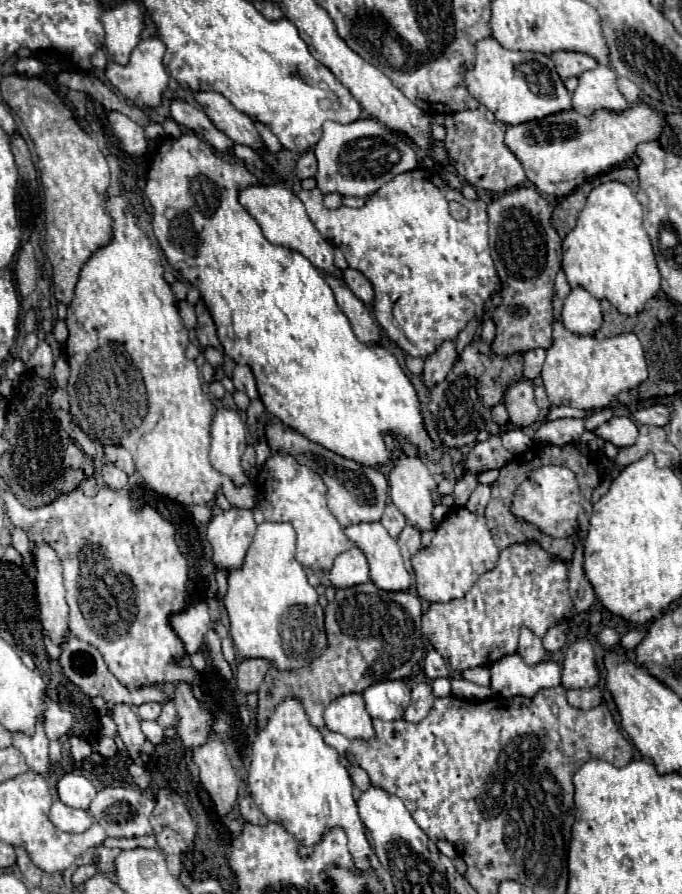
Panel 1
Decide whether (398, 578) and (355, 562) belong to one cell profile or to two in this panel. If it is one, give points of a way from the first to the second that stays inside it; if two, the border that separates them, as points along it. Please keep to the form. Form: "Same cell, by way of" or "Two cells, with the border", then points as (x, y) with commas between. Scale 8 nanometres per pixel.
Two cells, with the border (353, 545), (356, 545), (364, 553), (364, 556), (368, 561), (370, 581)

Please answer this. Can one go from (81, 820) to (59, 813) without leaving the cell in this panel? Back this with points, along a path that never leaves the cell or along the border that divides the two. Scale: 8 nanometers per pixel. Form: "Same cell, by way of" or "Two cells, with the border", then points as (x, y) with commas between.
Same cell, by way of (70, 821)

